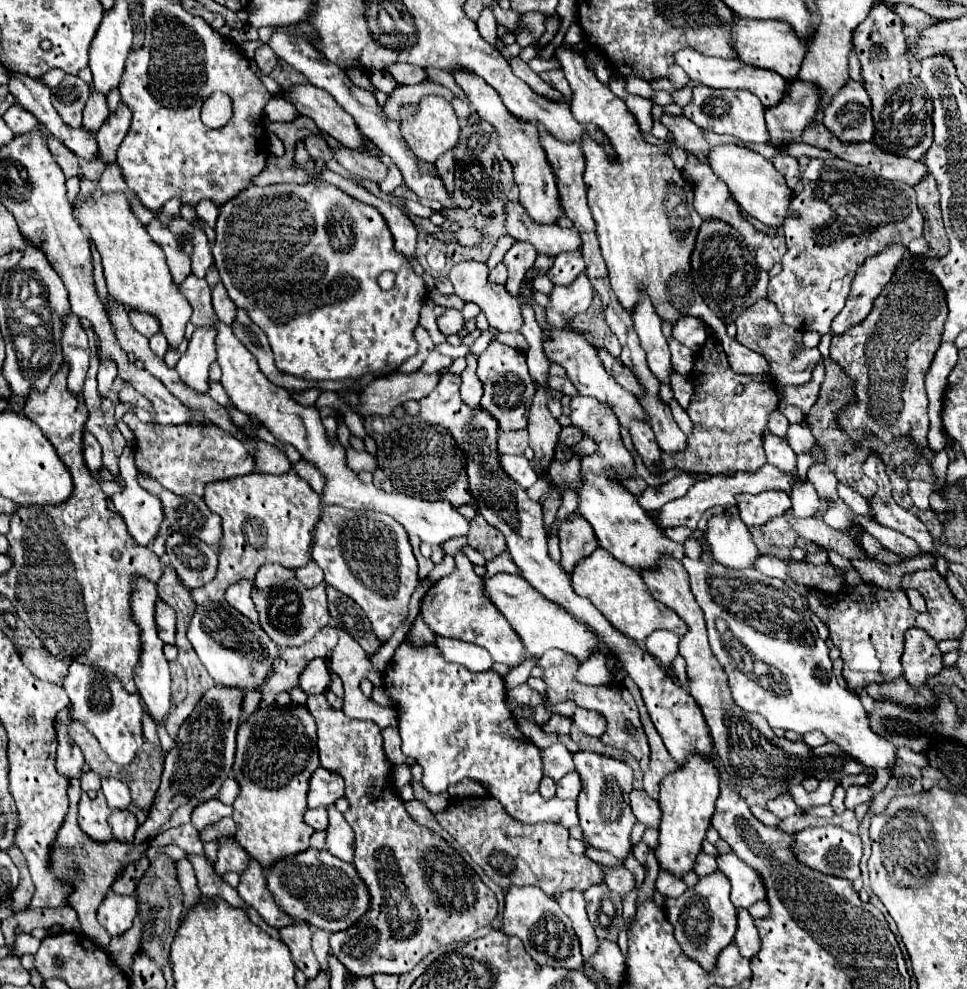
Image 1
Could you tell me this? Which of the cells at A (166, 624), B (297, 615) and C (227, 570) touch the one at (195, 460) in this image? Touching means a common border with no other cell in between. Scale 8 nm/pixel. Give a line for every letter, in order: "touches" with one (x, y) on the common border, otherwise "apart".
A: apart
B: apart
C: touches (225, 479)

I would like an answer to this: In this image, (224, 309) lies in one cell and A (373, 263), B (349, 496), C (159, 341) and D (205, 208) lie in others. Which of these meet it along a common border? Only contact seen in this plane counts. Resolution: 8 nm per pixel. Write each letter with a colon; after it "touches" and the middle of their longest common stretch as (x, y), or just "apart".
A: touches (228, 295)
B: touches (215, 313)
C: apart
D: apart

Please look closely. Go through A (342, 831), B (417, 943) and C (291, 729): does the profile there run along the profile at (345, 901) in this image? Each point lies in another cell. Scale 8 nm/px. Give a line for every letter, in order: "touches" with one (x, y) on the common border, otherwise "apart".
A: touches (338, 857)
B: touches (369, 901)
C: touches (287, 856)

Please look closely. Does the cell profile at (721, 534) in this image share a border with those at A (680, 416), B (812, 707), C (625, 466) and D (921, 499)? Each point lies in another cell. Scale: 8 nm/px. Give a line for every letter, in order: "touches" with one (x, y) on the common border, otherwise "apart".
A: apart
B: touches (731, 567)
C: apart
D: apart

